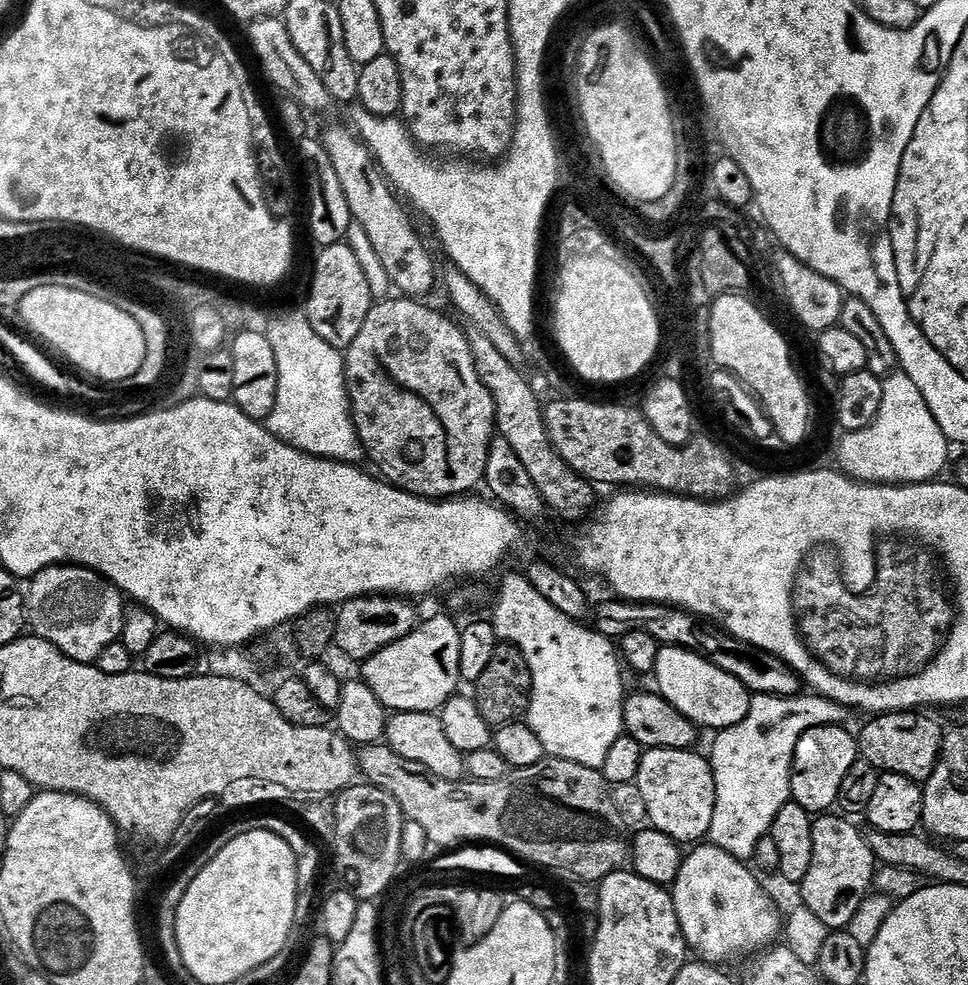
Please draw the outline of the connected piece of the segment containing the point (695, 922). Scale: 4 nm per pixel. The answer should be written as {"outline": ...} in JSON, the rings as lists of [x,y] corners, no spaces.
{"outline":[[[711,842],[692,850],[681,859],[676,880],[670,885],[674,910],[689,949],[713,966],[723,965],[723,960],[743,952],[767,949],[775,941],[776,932],[778,936],[781,931],[782,916],[755,880],[755,871]]]}

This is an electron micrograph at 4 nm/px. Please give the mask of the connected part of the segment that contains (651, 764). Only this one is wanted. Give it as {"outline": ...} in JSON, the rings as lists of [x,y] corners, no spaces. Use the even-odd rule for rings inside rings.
{"outline":[[[687,748],[647,749],[638,766],[634,788],[640,791],[644,812],[653,829],[670,839],[688,846],[707,837],[710,822],[714,818],[716,787],[711,763],[696,750]],[[691,840],[696,840],[692,841]],[[689,843],[689,844],[688,844]],[[688,844],[688,845],[687,845]]]}

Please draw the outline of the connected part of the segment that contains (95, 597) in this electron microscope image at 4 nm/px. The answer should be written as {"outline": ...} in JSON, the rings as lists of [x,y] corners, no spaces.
{"outline":[[[58,564],[55,568],[42,570],[38,575],[31,577],[26,588],[26,596],[31,603],[26,608],[26,620],[31,631],[50,642],[56,649],[74,661],[95,663],[105,652],[109,645],[117,643],[122,634],[122,622],[126,597],[120,589],[114,587],[109,580],[99,576],[89,568],[79,568],[77,564]]]}

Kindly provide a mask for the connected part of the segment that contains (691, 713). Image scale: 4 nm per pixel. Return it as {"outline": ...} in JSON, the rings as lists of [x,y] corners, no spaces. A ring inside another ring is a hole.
{"outline":[[[661,647],[656,656],[654,679],[659,695],[669,700],[686,719],[701,729],[733,728],[738,722],[742,722],[742,718],[746,718],[752,701],[748,689],[742,686],[742,682],[738,682],[738,678],[718,670],[718,666],[703,660],[698,653],[687,652],[684,648]]]}

